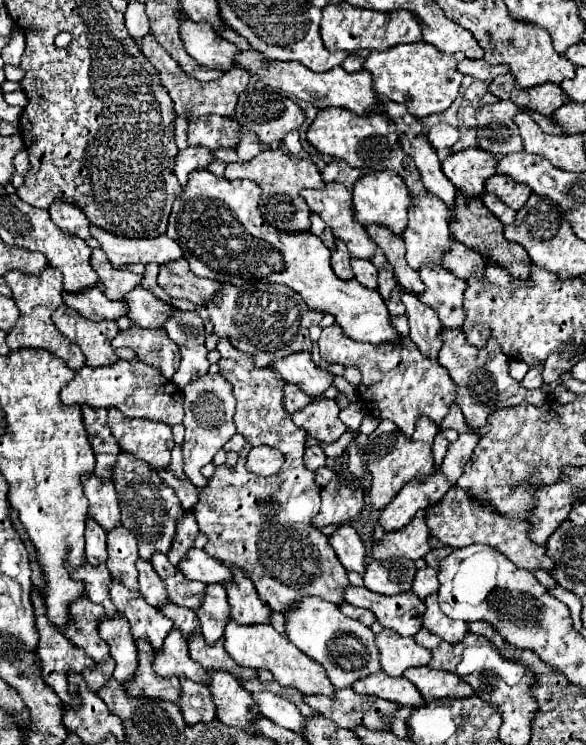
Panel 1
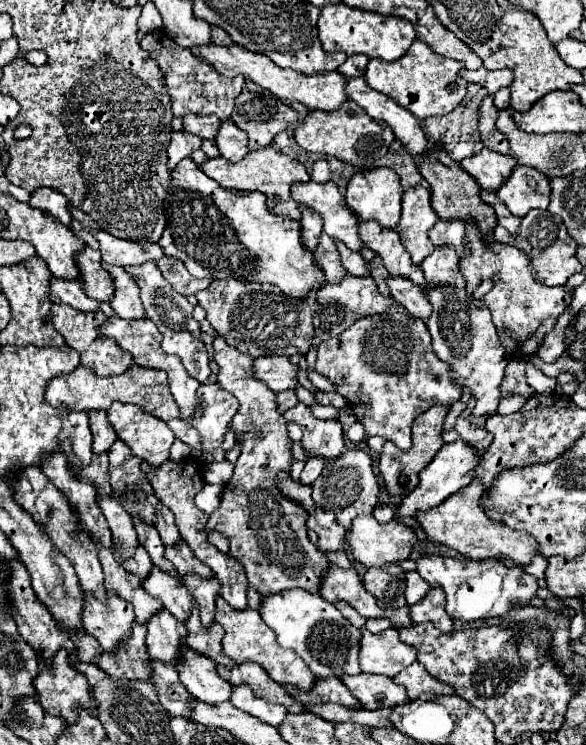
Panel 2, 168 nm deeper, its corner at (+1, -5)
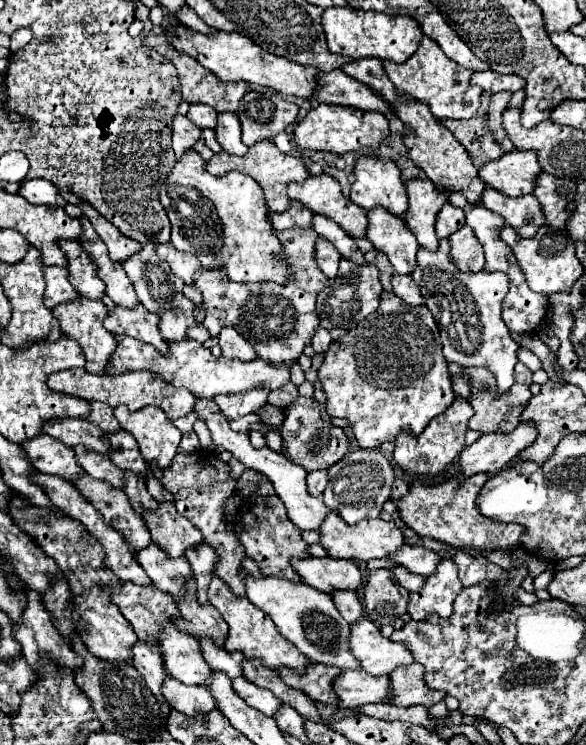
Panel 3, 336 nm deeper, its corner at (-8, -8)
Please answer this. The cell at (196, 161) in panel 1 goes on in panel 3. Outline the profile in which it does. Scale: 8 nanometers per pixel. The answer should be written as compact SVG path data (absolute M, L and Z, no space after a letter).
M176 114L172 122L172 148L176 152L176 158L182 158L184 152L192 150L194 144L200 140L202 130L194 126L186 116Z

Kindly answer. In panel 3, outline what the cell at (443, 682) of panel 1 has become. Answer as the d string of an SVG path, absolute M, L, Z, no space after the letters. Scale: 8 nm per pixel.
M418 662L394 670L390 674L392 680L392 688L394 688L394 698L390 700L396 706L414 706L414 704L422 704L422 706L434 706L440 700L446 698L444 692L440 690L430 690L424 682L424 666L420 666Z

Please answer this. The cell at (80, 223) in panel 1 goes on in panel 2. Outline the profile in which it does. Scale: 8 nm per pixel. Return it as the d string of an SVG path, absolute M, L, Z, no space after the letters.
M39 187L37 191L31 193L29 199L31 207L37 207L41 211L47 211L49 215L53 215L55 219L63 221L63 225L71 225L71 213L69 213L69 201L65 195L61 195L55 189L49 187Z

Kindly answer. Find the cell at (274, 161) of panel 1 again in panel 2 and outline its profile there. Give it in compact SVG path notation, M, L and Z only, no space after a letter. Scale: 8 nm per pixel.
M267 145L261 147L257 151L249 151L241 161L231 163L225 161L223 157L215 157L215 159L207 159L201 169L219 185L223 185L225 189L237 189L237 191L261 191L267 197L267 209L275 215L287 215L289 219L299 221L299 207L297 203L291 199L289 189L295 181L309 181L309 173L303 167L303 163L291 159L289 155L283 155L279 151L275 151L275 147Z

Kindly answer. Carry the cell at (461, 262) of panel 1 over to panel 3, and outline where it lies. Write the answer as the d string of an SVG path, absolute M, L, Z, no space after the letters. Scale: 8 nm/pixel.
M446 202L438 214L438 220L436 220L438 238L450 238L450 234L460 230L460 226L464 226L464 212Z

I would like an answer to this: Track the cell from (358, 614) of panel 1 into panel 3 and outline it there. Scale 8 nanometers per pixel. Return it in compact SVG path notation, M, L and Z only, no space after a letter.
M338 590L332 594L332 600L334 600L336 608L340 610L340 614L344 616L344 620L348 620L350 624L360 622L360 618L364 618L364 606L354 592Z

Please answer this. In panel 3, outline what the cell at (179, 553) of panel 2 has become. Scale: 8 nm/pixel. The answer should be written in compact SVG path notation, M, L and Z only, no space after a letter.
M160 504L154 514L144 514L152 540L172 558L180 558L188 548L204 544L204 538L192 522L178 514L174 504Z

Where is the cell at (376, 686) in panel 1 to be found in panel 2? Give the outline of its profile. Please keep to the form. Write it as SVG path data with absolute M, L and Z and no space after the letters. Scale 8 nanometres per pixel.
M359 673L359 675L343 675L341 681L347 685L351 695L361 703L363 709L383 709L409 701L405 689L393 683L391 677Z

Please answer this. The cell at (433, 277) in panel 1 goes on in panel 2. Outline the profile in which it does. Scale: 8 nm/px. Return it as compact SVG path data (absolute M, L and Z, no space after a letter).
M451 245L435 247L435 251L421 263L425 271L425 281L427 285L453 285L459 289L465 289L465 279L459 271L459 257L457 251Z

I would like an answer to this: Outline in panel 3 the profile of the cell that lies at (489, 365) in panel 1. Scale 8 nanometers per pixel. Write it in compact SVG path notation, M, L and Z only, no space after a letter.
M440 240L440 248L438 252L428 252L424 248L420 248L418 252L418 266L416 272L412 272L414 282L418 284L420 292L426 298L426 306L432 312L432 316L436 318L438 330L440 330L440 340L444 346L444 358L448 362L456 362L462 368L488 368L494 378L496 378L496 394L504 394L512 382L514 382L514 366L518 364L518 344L512 340L510 330L504 326L502 318L500 318L500 304L508 292L508 274L504 272L460 272L458 268L454 268L454 264L448 258L448 240Z

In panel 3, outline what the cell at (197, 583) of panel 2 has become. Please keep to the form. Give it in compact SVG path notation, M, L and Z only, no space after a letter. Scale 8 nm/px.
M200 544L198 548L192 548L186 552L186 558L192 566L194 572L194 580L198 584L198 602L208 604L208 584L210 578L214 576L214 568L216 568L216 554L208 544Z

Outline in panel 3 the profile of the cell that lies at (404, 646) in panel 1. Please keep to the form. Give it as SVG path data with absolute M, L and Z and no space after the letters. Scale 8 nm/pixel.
M366 618L352 626L350 648L352 654L362 662L362 668L374 676L392 674L392 670L414 662L404 642L384 638L380 630Z

